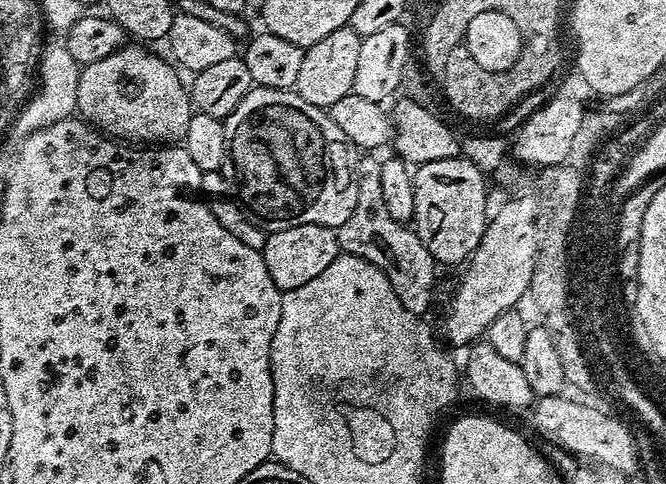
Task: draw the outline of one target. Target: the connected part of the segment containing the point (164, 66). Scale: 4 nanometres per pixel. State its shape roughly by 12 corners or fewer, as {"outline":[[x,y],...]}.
{"outline":[[163,55],[81,67],[76,112],[120,142],[179,145],[194,111]]}

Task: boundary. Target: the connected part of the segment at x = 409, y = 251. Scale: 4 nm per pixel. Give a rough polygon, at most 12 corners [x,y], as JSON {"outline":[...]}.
{"outline":[[361,155],[358,202],[336,229],[341,253],[378,266],[423,317],[438,265],[389,213],[382,164]]}

